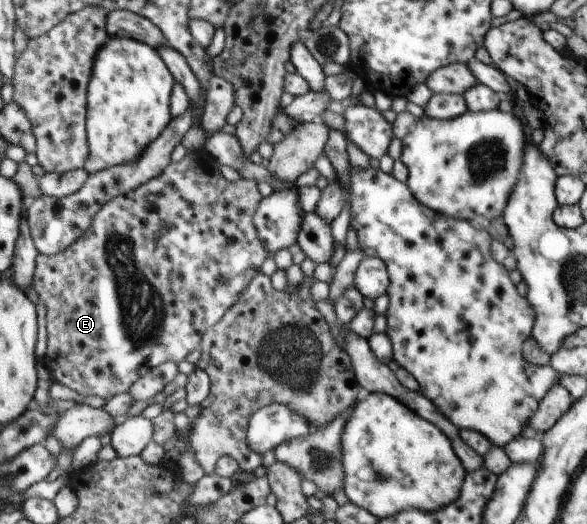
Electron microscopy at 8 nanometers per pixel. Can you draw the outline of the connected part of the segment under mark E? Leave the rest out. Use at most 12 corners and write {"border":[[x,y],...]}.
{"border":[[194,151],[36,256],[83,398],[199,347],[269,251]]}

